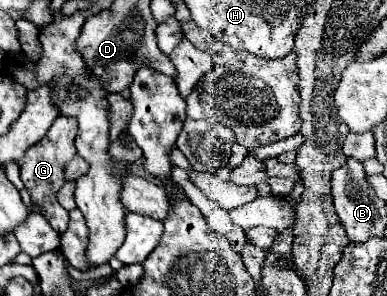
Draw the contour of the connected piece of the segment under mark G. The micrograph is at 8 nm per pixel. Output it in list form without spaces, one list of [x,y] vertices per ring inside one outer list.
[[[56,117],[52,127],[48,129],[48,133],[44,135],[44,139],[40,143],[34,143],[26,151],[24,159],[18,161],[20,177],[24,181],[24,187],[28,189],[30,197],[34,197],[34,203],[44,207],[44,217],[48,219],[52,229],[56,229],[58,233],[64,233],[66,227],[68,227],[68,211],[56,201],[56,193],[64,185],[64,163],[68,163],[70,159],[76,157],[75,141],[77,133],[78,123],[76,123],[76,119],[72,119],[72,117]]]

